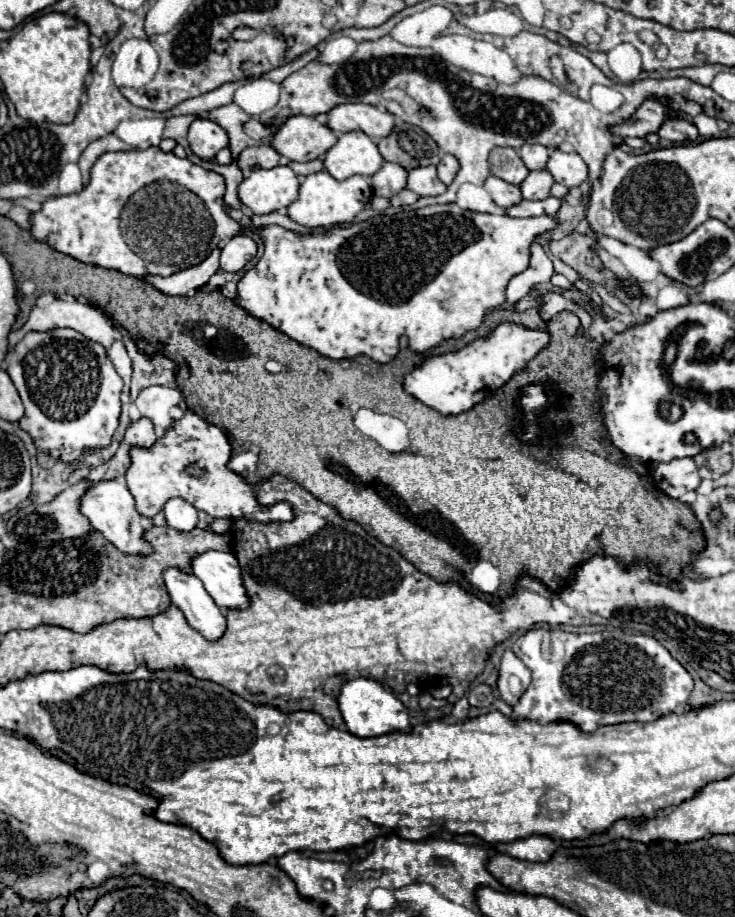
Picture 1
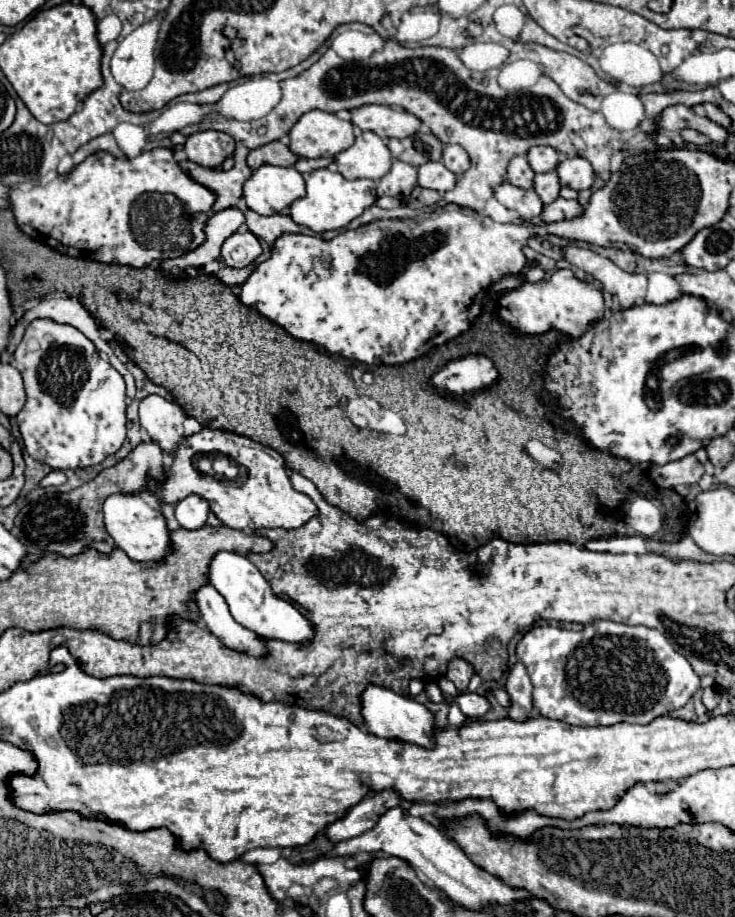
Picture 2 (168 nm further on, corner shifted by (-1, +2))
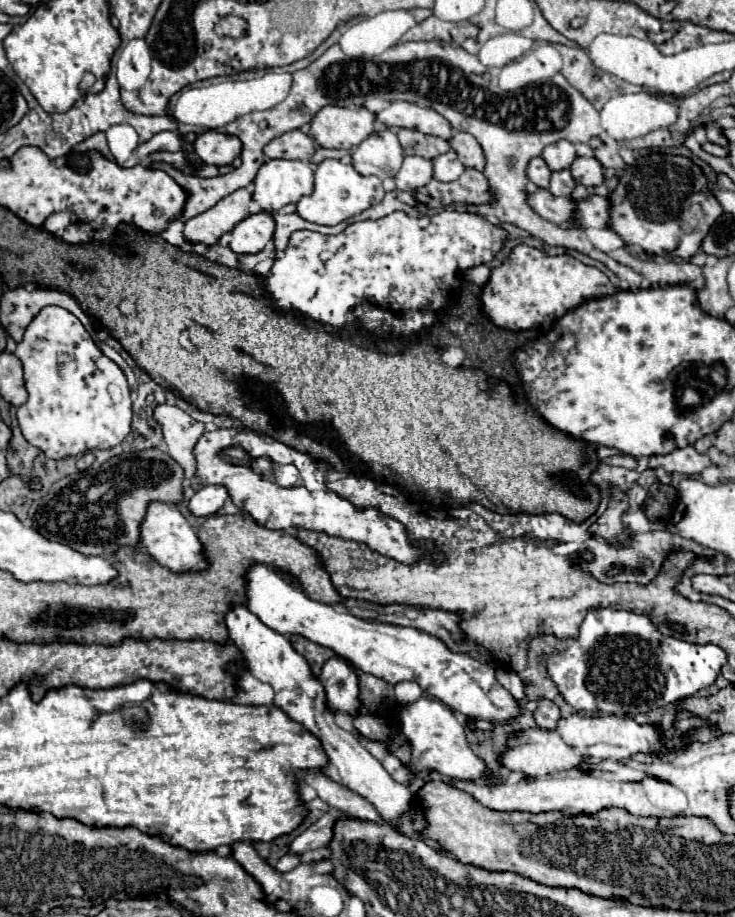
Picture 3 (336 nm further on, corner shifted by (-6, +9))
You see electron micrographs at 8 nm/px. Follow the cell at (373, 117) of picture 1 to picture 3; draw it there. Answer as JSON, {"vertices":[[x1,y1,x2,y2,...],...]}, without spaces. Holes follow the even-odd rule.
{"vertices":[[392,101,386,109,376,113,376,119,388,127,402,127,402,129,416,129,426,135,448,139,452,135,450,123,428,107,418,107,408,101]]}

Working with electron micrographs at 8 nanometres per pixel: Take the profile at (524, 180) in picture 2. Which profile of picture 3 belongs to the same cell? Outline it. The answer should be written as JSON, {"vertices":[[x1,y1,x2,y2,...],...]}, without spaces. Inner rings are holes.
{"vertices":[[542,157,530,159,526,173,528,173,528,179,530,179,534,185,538,185,538,187,542,187,542,189,548,187,548,183,550,183,550,169,548,169,548,165,544,163]]}

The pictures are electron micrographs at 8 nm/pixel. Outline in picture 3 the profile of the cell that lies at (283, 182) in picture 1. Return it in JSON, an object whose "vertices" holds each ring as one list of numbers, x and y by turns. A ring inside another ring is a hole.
{"vertices":[[266,161,254,179,254,201,268,213,276,213,288,203,298,203,314,187,312,167,304,161]]}

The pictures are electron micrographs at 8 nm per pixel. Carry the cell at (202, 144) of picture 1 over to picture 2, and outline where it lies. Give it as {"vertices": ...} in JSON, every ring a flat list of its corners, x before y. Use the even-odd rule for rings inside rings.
{"vertices":[[205,130,195,132,185,142,185,152,191,162,203,168,219,168,235,150,235,140,225,132]]}

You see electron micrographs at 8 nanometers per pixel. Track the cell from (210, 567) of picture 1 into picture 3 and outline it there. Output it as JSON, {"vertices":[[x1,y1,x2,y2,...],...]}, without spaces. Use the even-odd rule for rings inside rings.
{"vertices":[[252,563,246,569,246,607,264,623,268,625,272,631,280,633,280,635,302,635,312,643,318,643,322,647,332,649,334,653,338,653,340,657,352,661,358,669,362,669,364,673,372,673,392,685,412,679,418,681,420,687,436,697,438,701,446,703,450,709,470,717,470,719,486,719,486,721,494,721,494,723,504,723,512,717,516,717,520,713,518,701,496,681,494,677,494,667,490,667,488,663,480,663,476,659,472,659,470,655,464,653,452,653,440,639,422,633,418,629,412,627,400,627,400,625,388,625,388,623,380,623,380,621,366,621,360,617,350,615,350,611,346,611,344,607,334,607,334,605,326,605,326,603,318,603,314,599,310,599,308,595,304,595,300,589,292,587,288,581,284,581,272,567,264,565,264,563]]}

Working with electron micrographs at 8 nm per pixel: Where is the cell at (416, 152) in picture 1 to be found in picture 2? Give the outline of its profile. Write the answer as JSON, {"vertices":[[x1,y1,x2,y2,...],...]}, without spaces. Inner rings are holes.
{"vertices":[[423,128,415,136,409,136,403,140,391,138,389,150,391,150,393,158,407,162,407,164,413,164,413,166,421,166,429,160,441,160,443,148,441,148,439,140,431,134,431,130]]}

